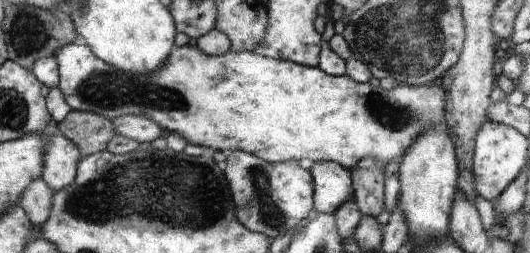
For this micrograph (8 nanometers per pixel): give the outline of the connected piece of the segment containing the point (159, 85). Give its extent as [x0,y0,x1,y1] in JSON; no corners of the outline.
[54,40,446,170]

